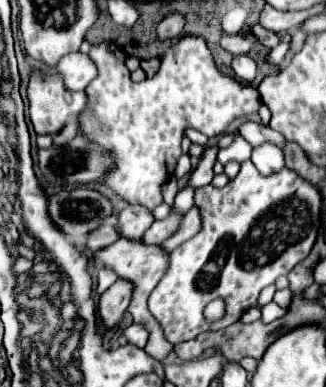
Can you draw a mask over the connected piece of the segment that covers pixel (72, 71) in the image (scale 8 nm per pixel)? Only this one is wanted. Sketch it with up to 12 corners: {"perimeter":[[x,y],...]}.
{"perimeter":[[82,52],[64,56],[56,68],[26,56],[30,68],[60,72],[68,90],[86,90],[98,76],[92,58]]}

